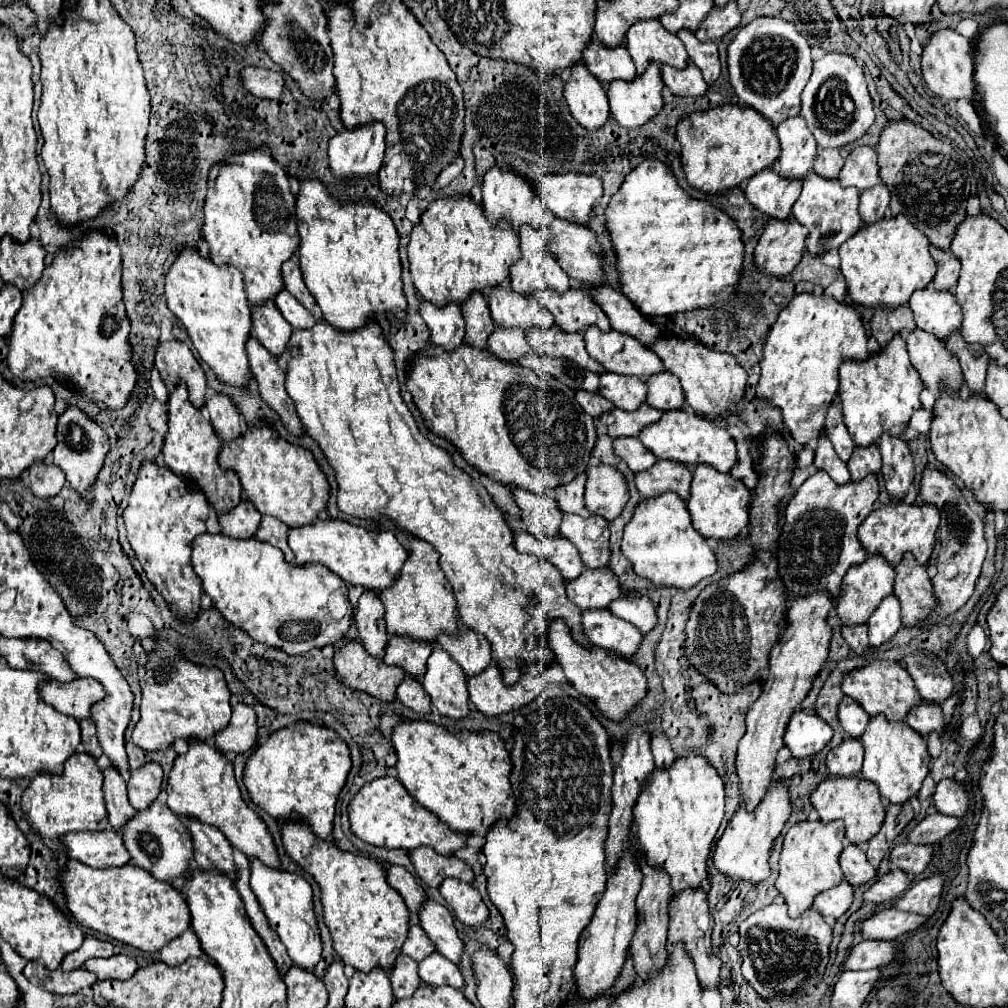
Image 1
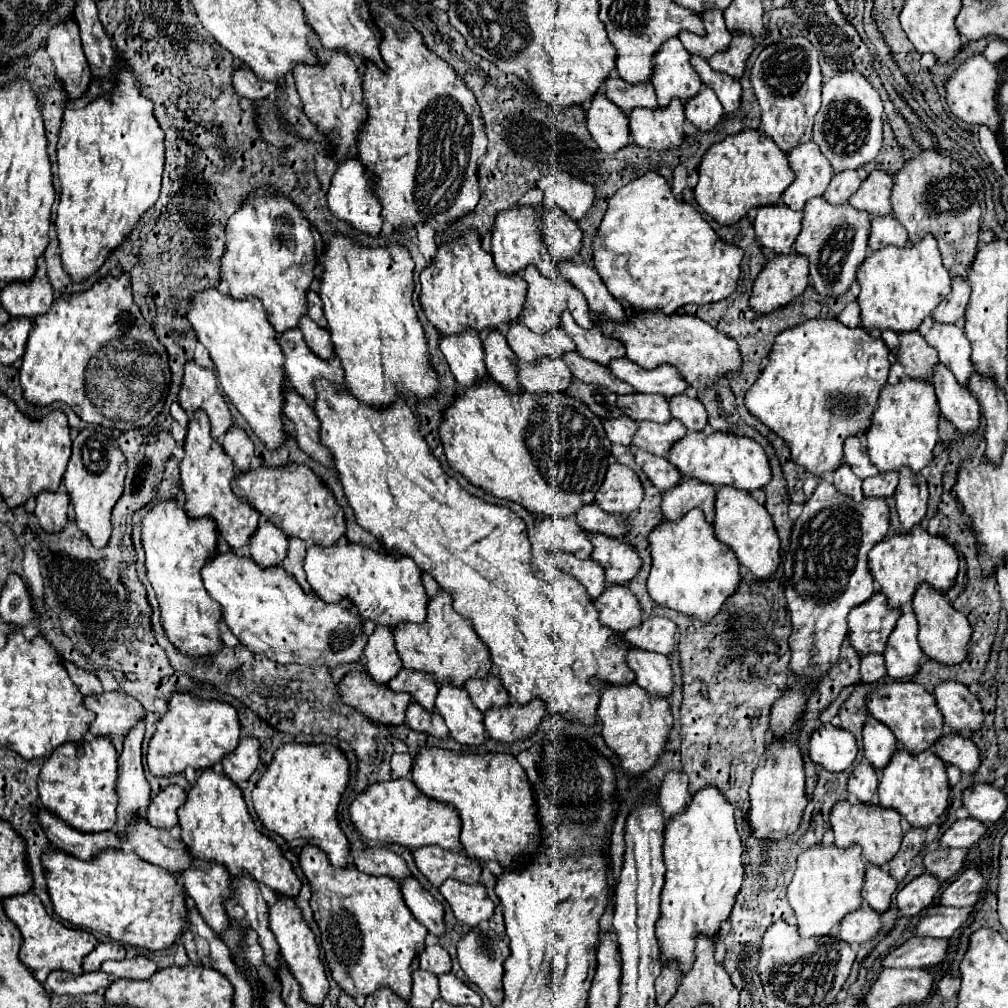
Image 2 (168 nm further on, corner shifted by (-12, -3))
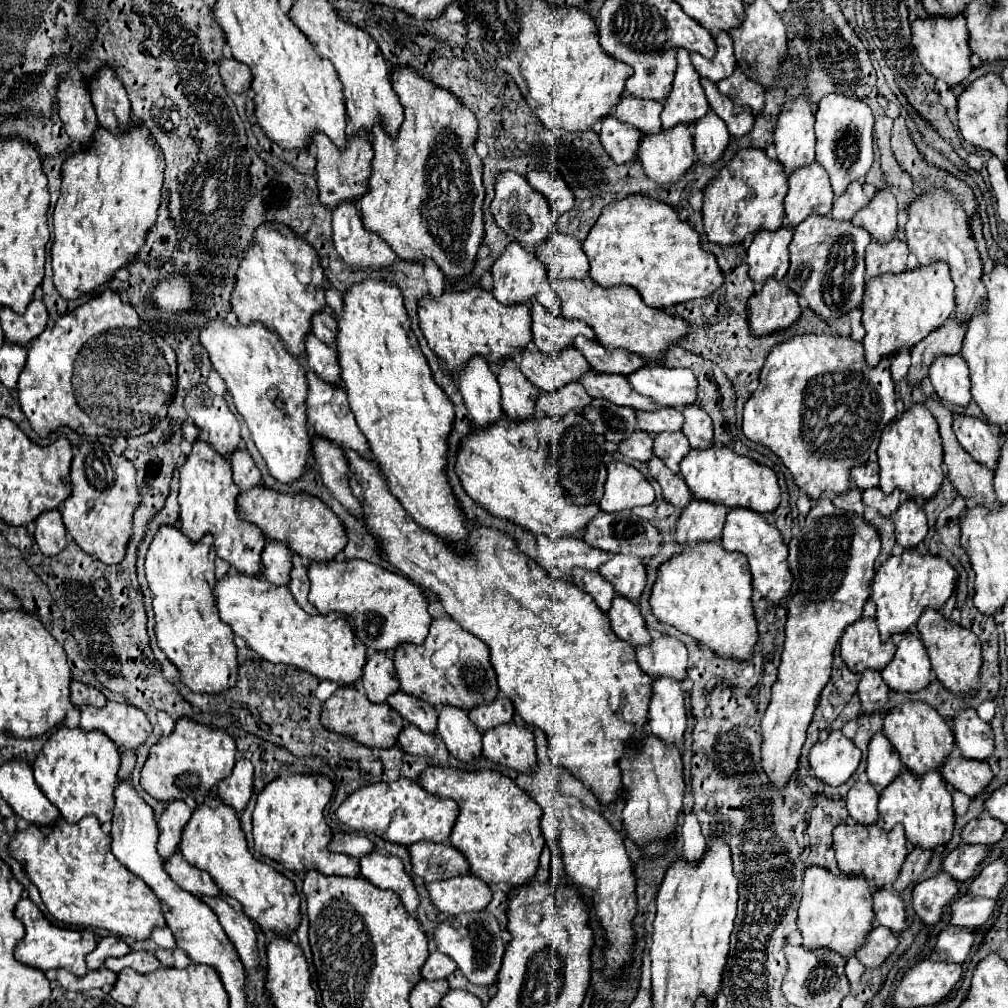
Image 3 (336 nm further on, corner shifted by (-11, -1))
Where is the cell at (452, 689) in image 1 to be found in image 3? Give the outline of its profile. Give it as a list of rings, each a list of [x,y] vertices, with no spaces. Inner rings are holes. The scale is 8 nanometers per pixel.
[[[443,706],[439,712],[439,726],[447,750],[459,762],[473,764],[481,758],[481,732],[475,730],[475,724],[467,718],[465,710],[455,706]]]

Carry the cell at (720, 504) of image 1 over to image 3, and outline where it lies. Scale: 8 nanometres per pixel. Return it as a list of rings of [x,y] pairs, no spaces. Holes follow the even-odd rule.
[[[735,508],[727,514],[727,522],[721,536],[721,546],[727,552],[741,552],[747,556],[751,574],[753,574],[753,588],[773,606],[785,604],[785,598],[791,592],[791,570],[787,566],[787,544],[783,542],[777,528],[769,526],[767,520],[747,508]]]

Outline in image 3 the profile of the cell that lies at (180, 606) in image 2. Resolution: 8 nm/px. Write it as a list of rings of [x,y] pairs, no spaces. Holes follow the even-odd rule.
[[[161,526],[159,532],[155,534],[155,540],[151,542],[149,552],[147,552],[147,558],[145,558],[145,572],[147,572],[147,582],[149,582],[149,588],[151,588],[151,594],[153,594],[153,610],[155,610],[155,620],[157,620],[157,624],[155,624],[157,644],[159,644],[159,648],[165,652],[165,656],[169,658],[169,662],[177,666],[181,682],[183,682],[189,690],[201,692],[201,694],[221,694],[221,692],[229,690],[231,686],[235,686],[235,682],[237,682],[237,670],[239,670],[237,648],[235,648],[235,642],[233,642],[235,634],[233,634],[231,626],[227,626],[225,622],[221,622],[219,610],[215,608],[215,594],[213,594],[213,588],[215,588],[217,578],[215,578],[215,564],[213,564],[213,562],[215,562],[215,554],[211,554],[211,550],[213,550],[213,538],[211,538],[211,536],[205,536],[205,538],[201,538],[199,542],[191,542],[191,540],[187,540],[187,538],[181,534],[181,530],[177,530],[175,526]]]

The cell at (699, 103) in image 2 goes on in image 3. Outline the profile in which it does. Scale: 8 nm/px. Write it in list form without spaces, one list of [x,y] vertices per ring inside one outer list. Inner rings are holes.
[[[709,112],[703,120],[695,124],[693,144],[697,158],[703,166],[715,164],[729,144],[729,132],[725,122],[721,122],[721,118],[715,116],[715,112]]]

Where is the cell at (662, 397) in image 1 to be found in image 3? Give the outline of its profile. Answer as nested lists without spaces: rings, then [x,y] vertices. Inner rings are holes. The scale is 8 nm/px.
[[[695,404],[685,406],[681,412],[685,416],[683,434],[687,436],[691,448],[703,450],[703,448],[711,446],[713,444],[713,426],[711,426],[711,418],[707,416],[707,412]]]

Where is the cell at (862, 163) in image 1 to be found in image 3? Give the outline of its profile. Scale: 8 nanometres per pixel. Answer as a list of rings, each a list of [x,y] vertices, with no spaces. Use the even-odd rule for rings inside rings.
[[[879,190],[875,198],[855,214],[853,226],[865,228],[875,242],[891,242],[897,232],[897,200],[889,190]]]

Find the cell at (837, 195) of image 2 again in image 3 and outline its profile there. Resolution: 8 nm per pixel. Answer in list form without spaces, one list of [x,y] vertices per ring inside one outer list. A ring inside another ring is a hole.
[[[851,182],[847,192],[833,202],[831,218],[833,220],[851,220],[861,206],[867,206],[867,198],[863,194],[863,186],[859,182]]]

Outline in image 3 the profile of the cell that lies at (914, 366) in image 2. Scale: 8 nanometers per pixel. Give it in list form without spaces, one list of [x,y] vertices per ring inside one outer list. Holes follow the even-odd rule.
[[[933,396],[931,400],[927,400],[925,406],[927,406],[927,410],[935,416],[937,424],[939,424],[939,434],[941,434],[941,438],[943,438],[943,450],[945,450],[945,458],[943,458],[943,460],[945,460],[945,466],[947,466],[947,478],[951,480],[955,492],[957,492],[959,496],[963,496],[965,500],[975,502],[977,506],[995,508],[997,498],[995,498],[995,492],[993,492],[993,474],[991,474],[985,466],[979,466],[977,462],[973,462],[973,458],[961,448],[961,444],[957,442],[957,438],[955,438],[955,434],[953,434],[953,428],[951,428],[953,416],[951,416],[951,412],[947,410],[947,406],[945,406],[941,400],[937,400],[935,396]]]

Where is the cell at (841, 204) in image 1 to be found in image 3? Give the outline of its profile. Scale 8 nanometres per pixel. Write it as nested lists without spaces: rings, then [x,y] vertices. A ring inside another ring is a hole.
[[[811,214],[793,232],[789,244],[791,266],[785,284],[799,298],[805,298],[819,318],[837,320],[861,306],[865,294],[865,248],[869,242],[871,234],[863,228],[853,228],[851,222],[835,222]]]

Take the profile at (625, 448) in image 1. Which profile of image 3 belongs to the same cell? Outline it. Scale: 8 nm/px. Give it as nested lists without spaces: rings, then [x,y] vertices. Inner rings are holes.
[[[651,458],[647,462],[647,466],[651,470],[651,476],[663,488],[665,502],[669,502],[669,504],[673,504],[673,506],[683,510],[683,506],[687,506],[687,502],[691,502],[691,492],[687,490],[687,484],[683,482],[683,478],[673,474],[659,458]]]

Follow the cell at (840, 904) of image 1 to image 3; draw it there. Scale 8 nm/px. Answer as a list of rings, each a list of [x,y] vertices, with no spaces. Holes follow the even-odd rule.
[[[877,926],[871,930],[867,942],[857,950],[857,960],[865,966],[865,968],[879,968],[897,948],[899,940],[897,936],[893,936],[891,930]]]

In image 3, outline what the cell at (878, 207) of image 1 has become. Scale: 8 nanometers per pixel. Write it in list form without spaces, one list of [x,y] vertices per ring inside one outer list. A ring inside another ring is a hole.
[[[893,238],[889,244],[879,246],[877,242],[871,242],[867,246],[867,254],[865,254],[865,262],[867,262],[867,270],[865,270],[865,278],[867,282],[875,276],[881,274],[899,274],[905,270],[907,266],[907,256],[909,256],[909,248],[905,242]]]

